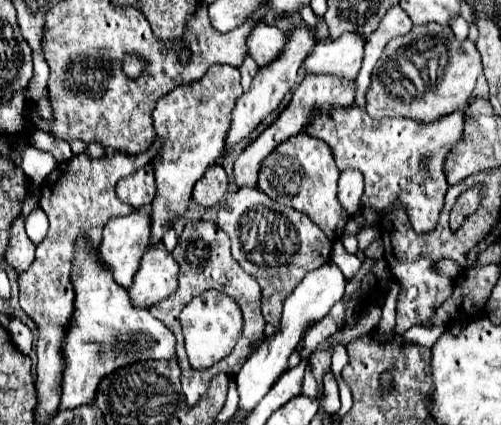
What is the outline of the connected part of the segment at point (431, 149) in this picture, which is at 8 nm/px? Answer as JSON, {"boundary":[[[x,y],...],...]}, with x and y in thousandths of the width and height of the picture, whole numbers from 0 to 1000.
{"boundary":[[[703,242],[691,252],[667,252],[663,266],[627,261],[615,294],[603,304],[611,318],[647,332],[679,402],[715,398],[727,412],[723,487],[739,487],[758,515],[782,501],[786,482],[814,501],[814,515],[830,548],[850,548],[870,534],[870,511],[886,487],[886,454],[894,445],[886,426],[886,369],[902,341],[918,327],[926,294],[926,256],[894,275],[878,275],[862,294],[838,294],[822,280],[743,280],[731,256]]]}

